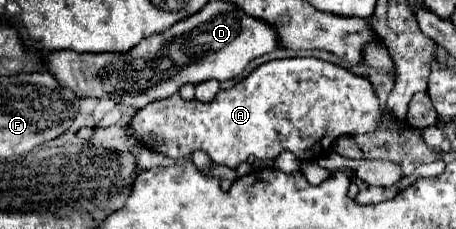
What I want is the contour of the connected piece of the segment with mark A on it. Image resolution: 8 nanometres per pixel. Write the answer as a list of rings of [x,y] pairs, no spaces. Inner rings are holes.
[[[294,57],[260,65],[210,103],[184,101],[180,95],[154,101],[132,117],[128,131],[150,151],[174,161],[186,161],[200,149],[218,165],[238,169],[250,155],[276,159],[282,151],[290,151],[302,161],[314,161],[322,155],[324,145],[328,151],[338,137],[374,131],[378,123],[380,103],[364,77],[314,57]]]

